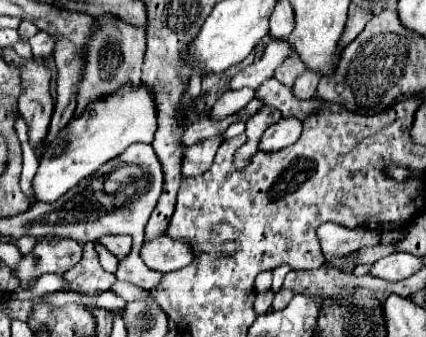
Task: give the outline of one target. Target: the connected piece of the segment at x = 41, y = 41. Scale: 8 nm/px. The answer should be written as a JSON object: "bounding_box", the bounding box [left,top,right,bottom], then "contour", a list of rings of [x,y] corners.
{"bounding_box":[29,31,57,58],"contour":[[[39,31],[37,32],[37,36],[29,38],[29,44],[33,48],[33,56],[45,56],[47,58],[47,56],[53,54],[57,40],[51,34],[47,34],[45,31]]]}

